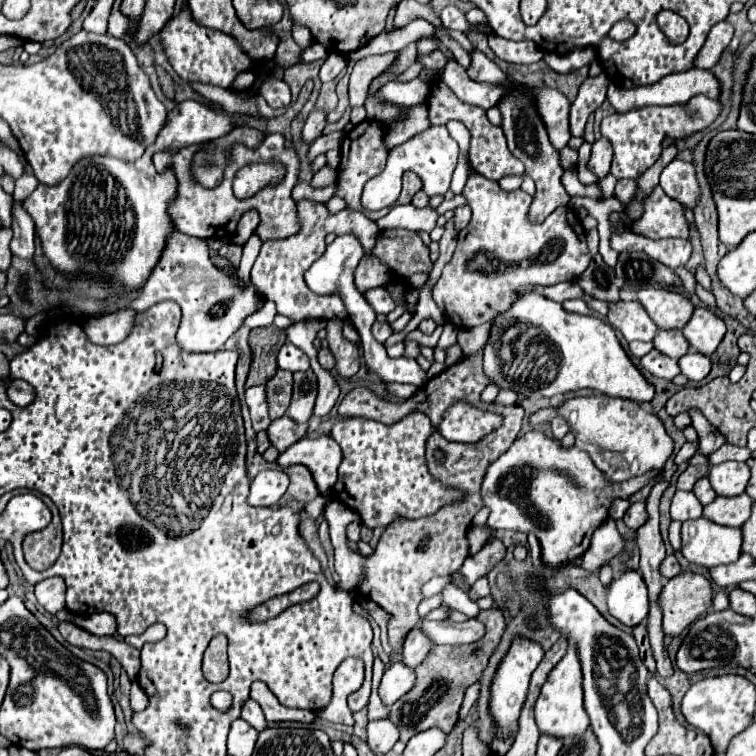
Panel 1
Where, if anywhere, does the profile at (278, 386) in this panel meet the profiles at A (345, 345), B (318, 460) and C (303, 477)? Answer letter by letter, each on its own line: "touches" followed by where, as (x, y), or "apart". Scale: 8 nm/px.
A: apart
B: apart
C: apart

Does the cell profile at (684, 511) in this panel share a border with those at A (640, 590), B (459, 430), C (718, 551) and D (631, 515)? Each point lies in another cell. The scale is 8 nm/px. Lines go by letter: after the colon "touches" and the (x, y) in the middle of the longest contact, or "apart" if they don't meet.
A: apart
B: apart
C: touches (691, 519)
D: apart

